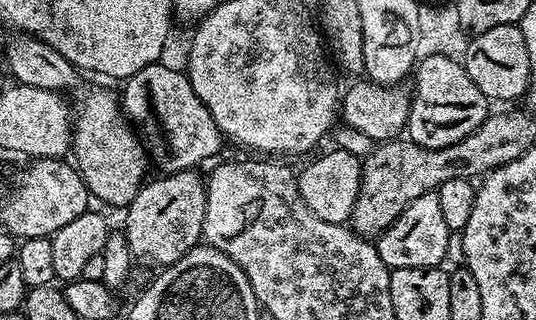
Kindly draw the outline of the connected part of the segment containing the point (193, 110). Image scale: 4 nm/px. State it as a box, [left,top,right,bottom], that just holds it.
[119,64,223,174]

